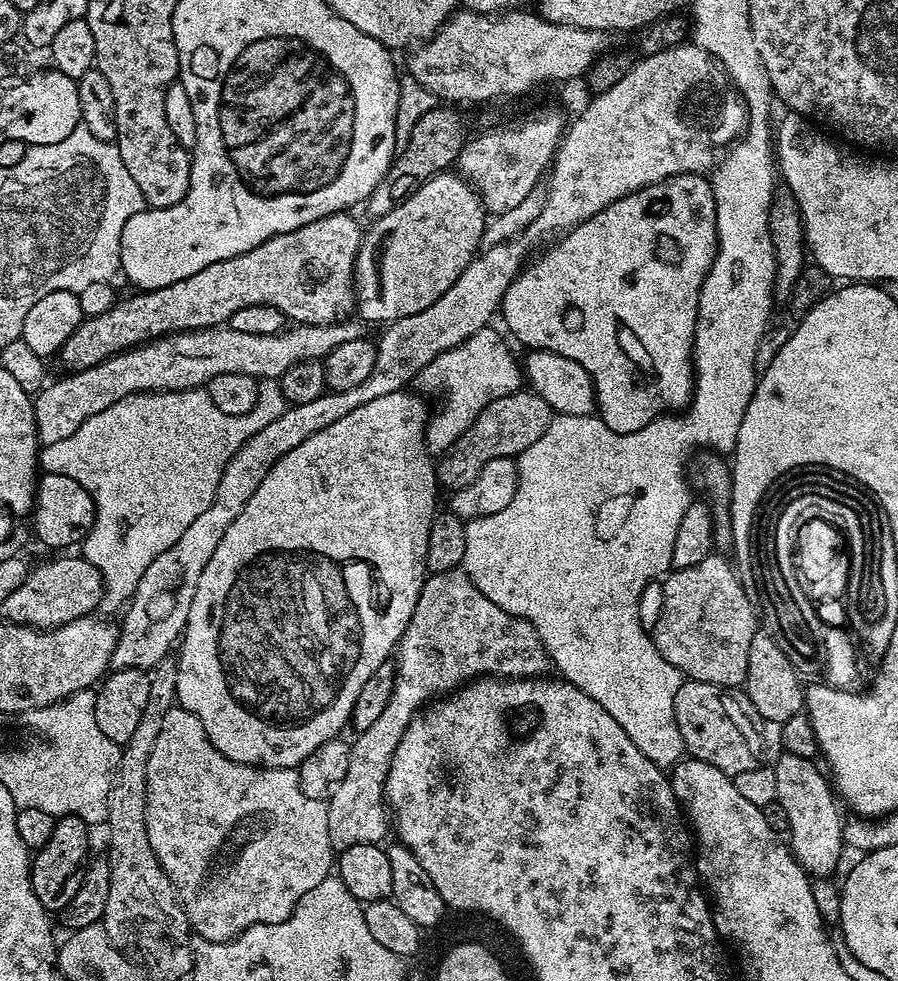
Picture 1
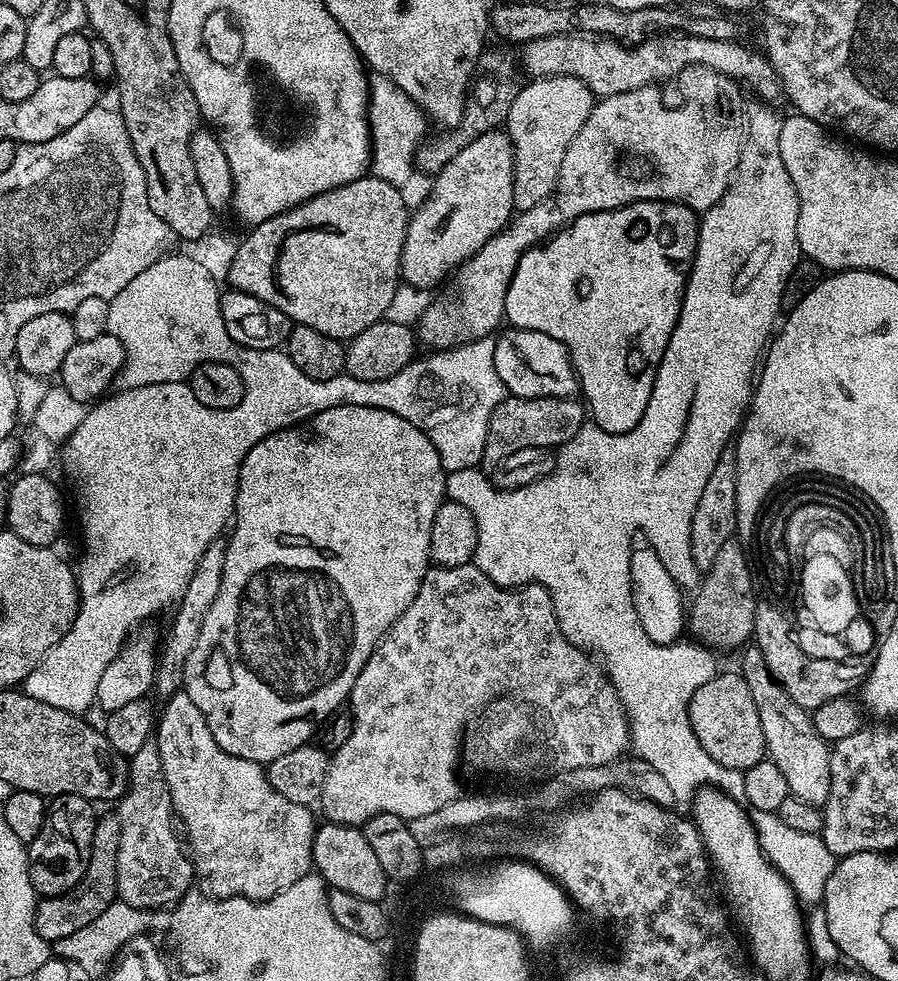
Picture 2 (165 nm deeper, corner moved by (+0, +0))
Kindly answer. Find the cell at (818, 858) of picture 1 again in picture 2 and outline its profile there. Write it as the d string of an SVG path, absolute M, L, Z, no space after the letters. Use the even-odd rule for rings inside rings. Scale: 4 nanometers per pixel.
M748 646L739 656L739 674L746 686L750 686L754 706L758 706L758 719L762 721L767 759L772 760L774 766L778 766L778 770L782 770L791 795L804 802L822 806L830 794L829 741L822 739L818 730L814 730L809 709L798 706L798 702L794 702L794 698L790 698L790 694L786 694L786 690L782 690L779 682L772 677L766 666L766 658L762 656L762 650Z

